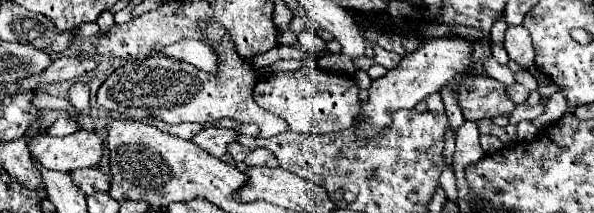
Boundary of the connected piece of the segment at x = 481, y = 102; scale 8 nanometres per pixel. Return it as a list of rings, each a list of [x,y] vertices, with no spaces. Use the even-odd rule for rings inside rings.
[[[472,75],[468,79],[460,79],[456,85],[456,95],[462,115],[468,121],[494,119],[500,115],[508,117],[516,107],[514,101],[506,95],[506,85],[488,75]]]

